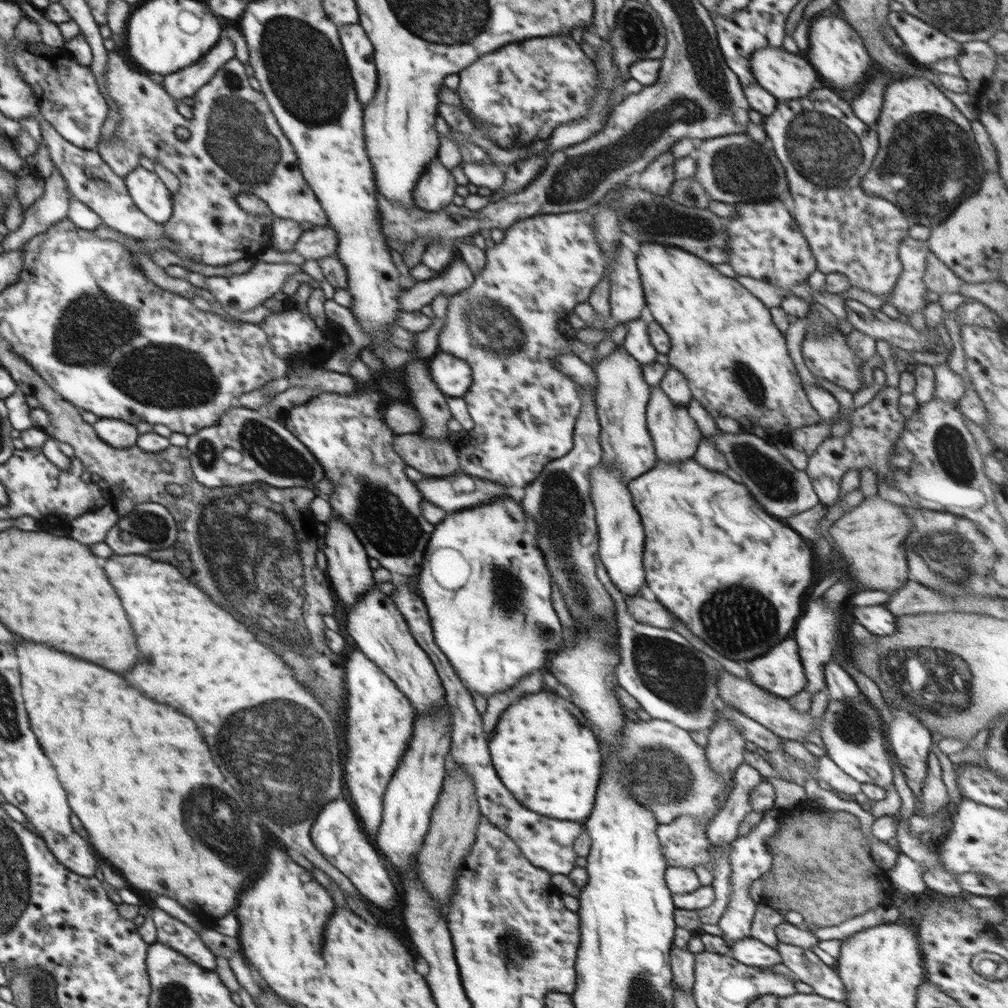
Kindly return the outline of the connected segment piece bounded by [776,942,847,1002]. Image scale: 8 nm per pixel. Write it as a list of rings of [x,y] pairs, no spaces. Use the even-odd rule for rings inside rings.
[[[780,942],[776,950],[782,957],[782,963],[795,974],[797,980],[812,986],[820,996],[845,1002],[844,983],[835,966],[826,965],[812,949]]]

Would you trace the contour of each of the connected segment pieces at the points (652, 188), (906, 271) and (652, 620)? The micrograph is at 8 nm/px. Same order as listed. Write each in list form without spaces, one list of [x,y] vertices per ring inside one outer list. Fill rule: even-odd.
[[[672,150],[657,156],[642,172],[639,186],[660,197],[667,197],[675,181]]]
[[[906,235],[899,244],[899,259],[903,264],[903,271],[893,287],[890,304],[900,314],[909,316],[928,304],[924,299],[927,287],[923,276],[927,265],[928,243],[916,240]]]
[[[640,595],[625,600],[627,612],[641,624],[655,628],[672,629],[678,618],[672,618],[670,612],[660,601],[650,602]]]

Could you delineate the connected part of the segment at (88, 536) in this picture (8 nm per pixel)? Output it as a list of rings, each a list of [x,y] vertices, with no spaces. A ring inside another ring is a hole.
[[[110,502],[100,509],[88,511],[82,516],[78,516],[72,522],[70,536],[82,544],[104,542],[108,531],[118,522],[118,519],[115,504]]]

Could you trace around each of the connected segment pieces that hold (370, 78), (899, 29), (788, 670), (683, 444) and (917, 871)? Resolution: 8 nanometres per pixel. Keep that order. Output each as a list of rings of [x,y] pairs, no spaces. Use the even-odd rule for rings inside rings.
[[[359,22],[343,24],[338,30],[358,102],[365,109],[378,88],[373,44]]]
[[[905,10],[889,11],[889,24],[903,40],[908,56],[918,62],[930,64],[944,58],[956,58],[961,53],[962,43],[944,34],[940,29],[926,24]]]
[[[792,637],[768,654],[746,661],[744,667],[755,686],[786,700],[805,690],[808,684],[797,642]]]
[[[652,387],[651,395],[647,404],[647,427],[652,437],[653,447],[657,454],[657,460],[661,462],[672,463],[682,462],[693,458],[701,443],[703,435],[698,429],[694,419],[688,415],[686,406],[676,406],[664,394],[659,387]]]
[[[900,852],[897,856],[897,863],[887,871],[887,875],[894,888],[918,894],[927,888],[923,879],[923,870],[925,868],[922,865]]]

